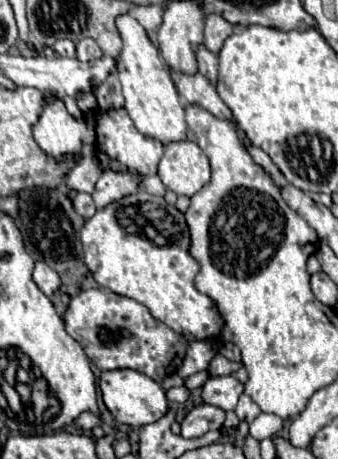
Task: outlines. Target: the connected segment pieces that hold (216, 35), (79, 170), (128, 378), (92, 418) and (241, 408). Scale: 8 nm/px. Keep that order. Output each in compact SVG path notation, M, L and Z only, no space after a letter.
M209 14L205 18L205 48L217 56L225 38L229 38L229 24L221 16Z
M85 144L83 146L83 160L78 163L77 168L71 170L69 178L67 178L67 192L69 190L77 190L77 192L95 191L95 184L102 174L99 167L95 167L93 157L95 154L95 146L93 144Z
M123 368L123 370L113 370L113 372L101 372L99 388L101 388L101 396L103 396L107 410L113 414L113 418L119 424L129 424L133 428L141 428L145 424L157 422L169 408L163 388L137 370Z
M86 411L83 412L77 419L77 424L84 431L90 431L95 426L102 424L101 420L93 413Z
M241 396L241 398L239 398L239 404L237 404L237 408L235 408L235 414L239 416L239 420L253 422L253 420L261 414L261 410L259 410L259 406L257 406L251 398Z

